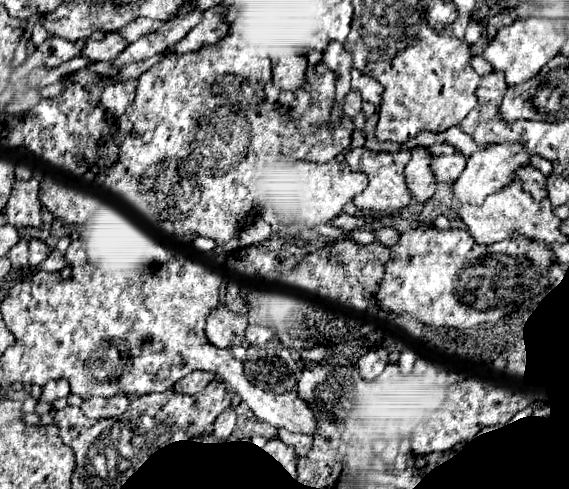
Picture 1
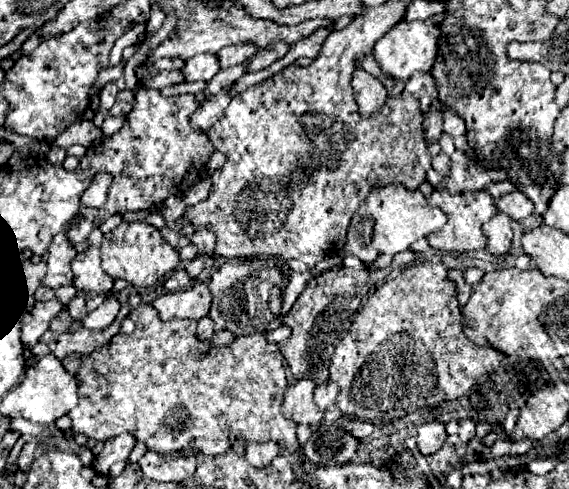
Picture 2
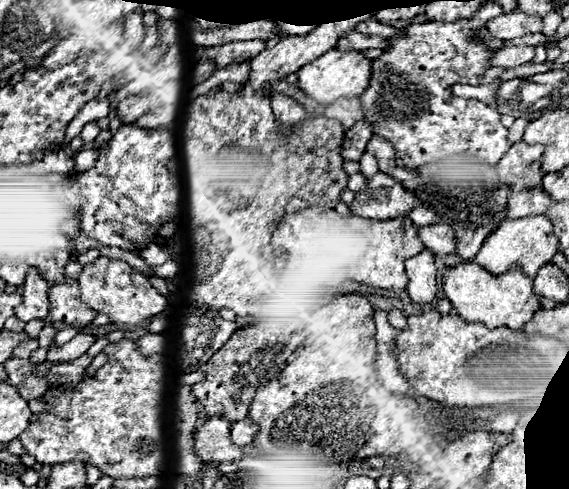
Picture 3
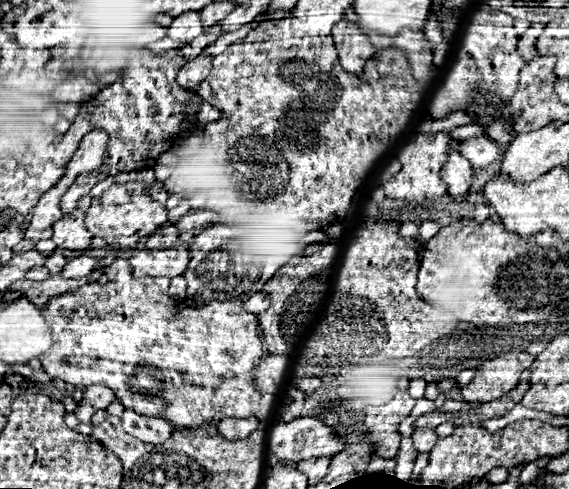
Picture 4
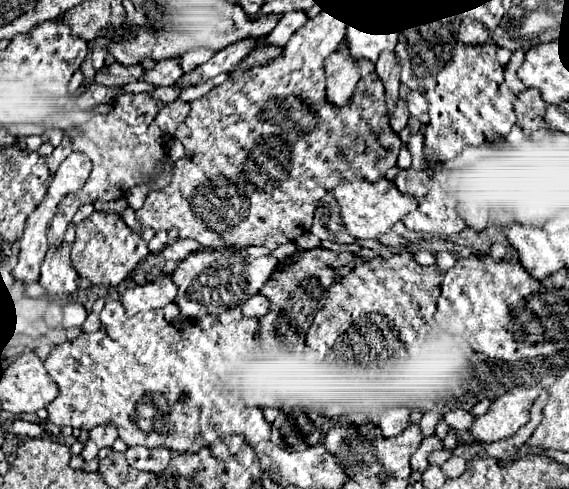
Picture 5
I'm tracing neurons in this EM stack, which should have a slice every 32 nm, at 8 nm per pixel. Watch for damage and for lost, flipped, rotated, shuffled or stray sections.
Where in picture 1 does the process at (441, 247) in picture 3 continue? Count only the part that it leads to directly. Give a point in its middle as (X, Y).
(448, 169)

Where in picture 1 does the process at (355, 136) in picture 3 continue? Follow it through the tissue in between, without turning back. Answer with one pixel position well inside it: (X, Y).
(352, 103)

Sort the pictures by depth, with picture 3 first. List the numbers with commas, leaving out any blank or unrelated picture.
3, 2, 4, 5, 1

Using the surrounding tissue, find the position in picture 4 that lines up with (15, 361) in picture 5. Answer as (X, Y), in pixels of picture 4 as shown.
(12, 306)

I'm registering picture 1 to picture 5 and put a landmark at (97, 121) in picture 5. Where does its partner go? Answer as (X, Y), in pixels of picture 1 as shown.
(38, 107)

